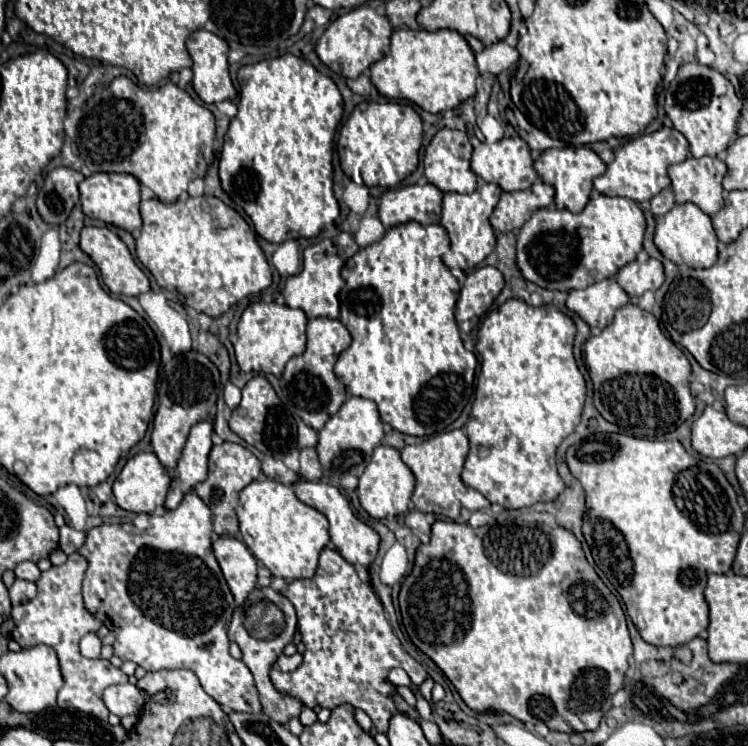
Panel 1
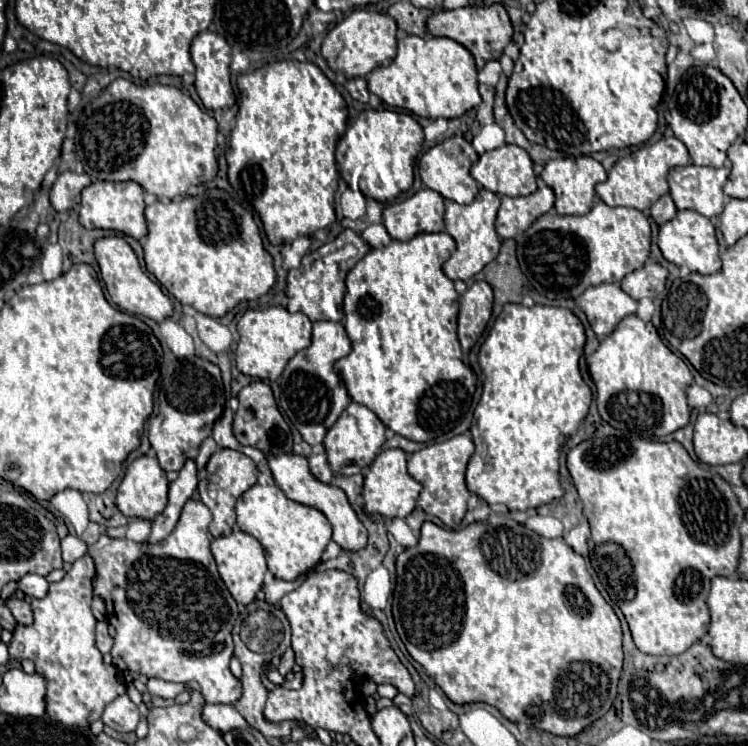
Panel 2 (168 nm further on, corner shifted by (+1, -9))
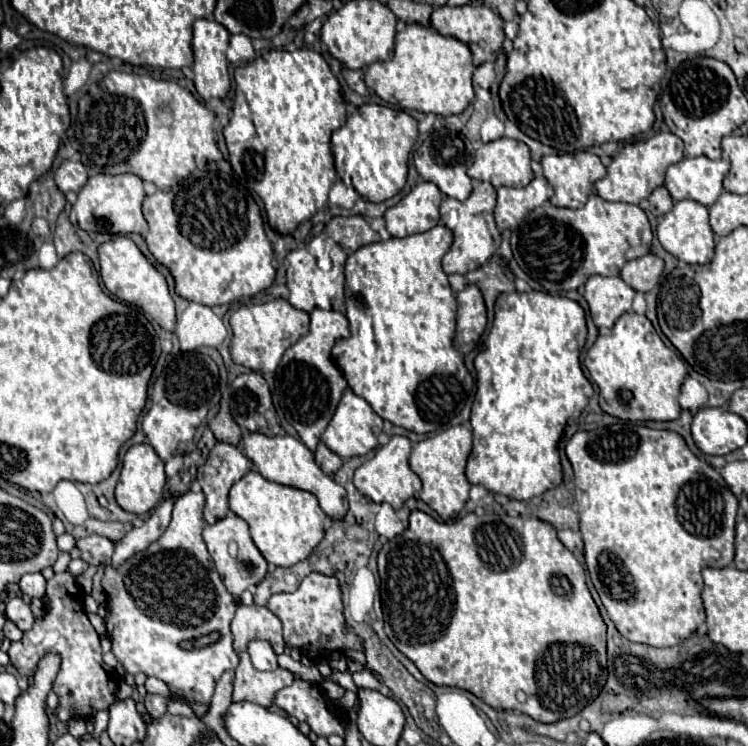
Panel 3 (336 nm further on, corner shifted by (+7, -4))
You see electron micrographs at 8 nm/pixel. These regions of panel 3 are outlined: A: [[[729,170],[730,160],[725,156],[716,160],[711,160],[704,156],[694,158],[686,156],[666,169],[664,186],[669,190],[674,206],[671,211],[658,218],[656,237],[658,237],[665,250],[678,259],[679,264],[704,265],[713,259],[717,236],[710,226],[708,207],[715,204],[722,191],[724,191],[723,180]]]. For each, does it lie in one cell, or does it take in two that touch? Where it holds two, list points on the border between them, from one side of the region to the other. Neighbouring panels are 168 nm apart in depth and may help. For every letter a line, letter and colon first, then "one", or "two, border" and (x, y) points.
A: two, border (674, 202), (676, 200), (692, 199), (701, 202), (707, 208)

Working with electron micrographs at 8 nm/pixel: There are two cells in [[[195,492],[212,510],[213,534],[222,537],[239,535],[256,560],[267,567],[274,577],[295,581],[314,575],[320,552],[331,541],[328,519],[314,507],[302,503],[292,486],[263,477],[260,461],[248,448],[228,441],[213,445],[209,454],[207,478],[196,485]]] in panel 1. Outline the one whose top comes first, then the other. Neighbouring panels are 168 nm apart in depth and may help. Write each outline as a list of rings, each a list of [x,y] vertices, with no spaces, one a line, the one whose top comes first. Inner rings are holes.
[[[228,441],[213,445],[209,454],[207,478],[196,485],[195,492],[212,510],[214,535],[222,537],[239,535],[239,521],[236,516],[239,493],[246,485],[260,477],[262,477],[260,461],[248,448]]]
[[[263,476],[240,491],[236,516],[239,537],[256,560],[267,567],[274,577],[285,580],[312,577],[318,566],[320,552],[331,541],[325,515],[302,503],[292,486]]]

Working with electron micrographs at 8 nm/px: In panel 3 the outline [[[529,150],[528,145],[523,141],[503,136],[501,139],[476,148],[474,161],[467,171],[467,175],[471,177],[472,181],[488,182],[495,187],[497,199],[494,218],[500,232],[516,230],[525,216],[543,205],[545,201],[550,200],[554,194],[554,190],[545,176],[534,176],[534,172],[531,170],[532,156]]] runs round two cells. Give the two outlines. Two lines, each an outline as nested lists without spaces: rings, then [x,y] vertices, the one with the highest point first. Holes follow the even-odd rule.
[[[505,136],[485,143],[476,148],[467,175],[472,181],[491,183],[495,190],[525,187],[534,178],[529,150],[523,141]]]
[[[534,176],[529,185],[521,188],[501,187],[496,189],[494,208],[495,224],[500,232],[516,230],[525,216],[535,210],[554,194],[545,176]]]

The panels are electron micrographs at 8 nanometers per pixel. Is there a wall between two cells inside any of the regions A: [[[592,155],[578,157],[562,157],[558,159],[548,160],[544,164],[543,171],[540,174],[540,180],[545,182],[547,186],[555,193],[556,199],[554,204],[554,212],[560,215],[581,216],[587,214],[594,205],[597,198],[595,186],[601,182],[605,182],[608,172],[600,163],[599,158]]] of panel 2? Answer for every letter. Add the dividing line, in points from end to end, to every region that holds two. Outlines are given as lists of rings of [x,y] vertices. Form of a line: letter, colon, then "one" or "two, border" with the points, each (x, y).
A: one

